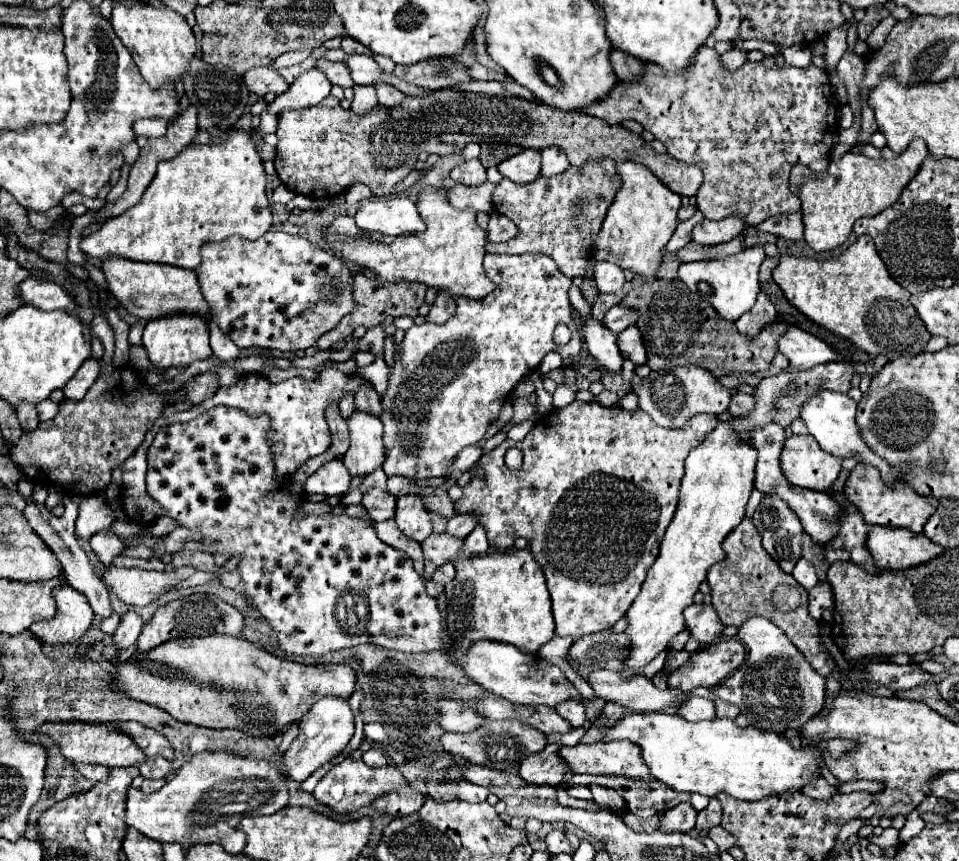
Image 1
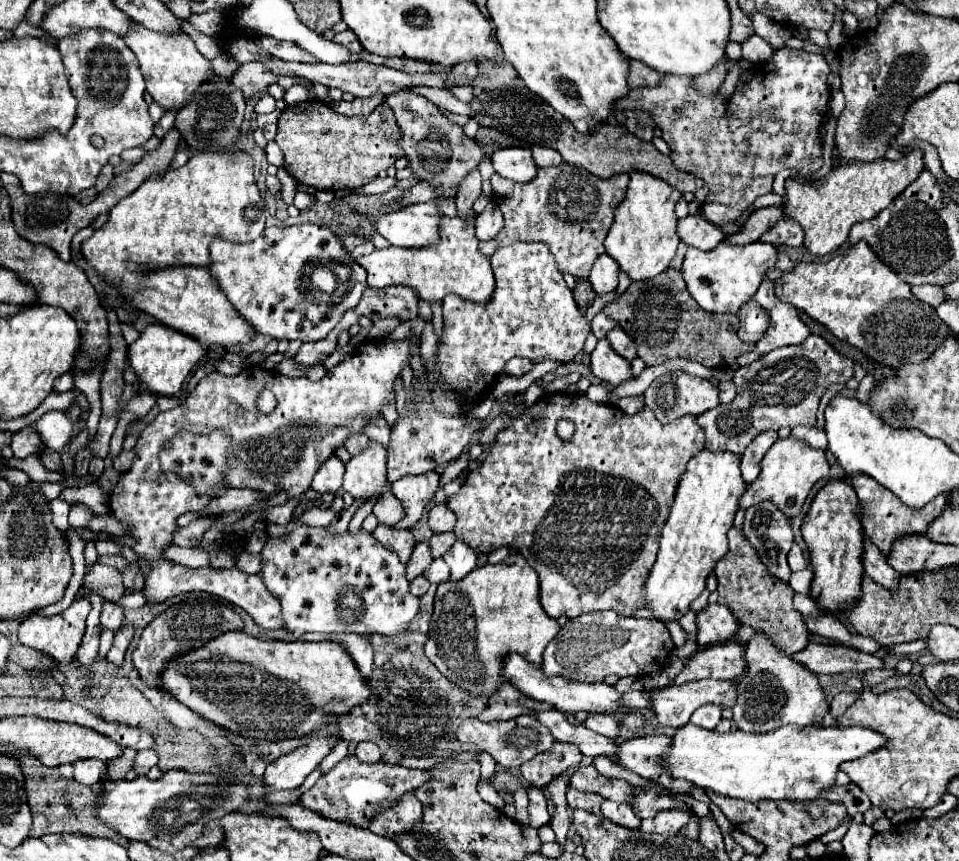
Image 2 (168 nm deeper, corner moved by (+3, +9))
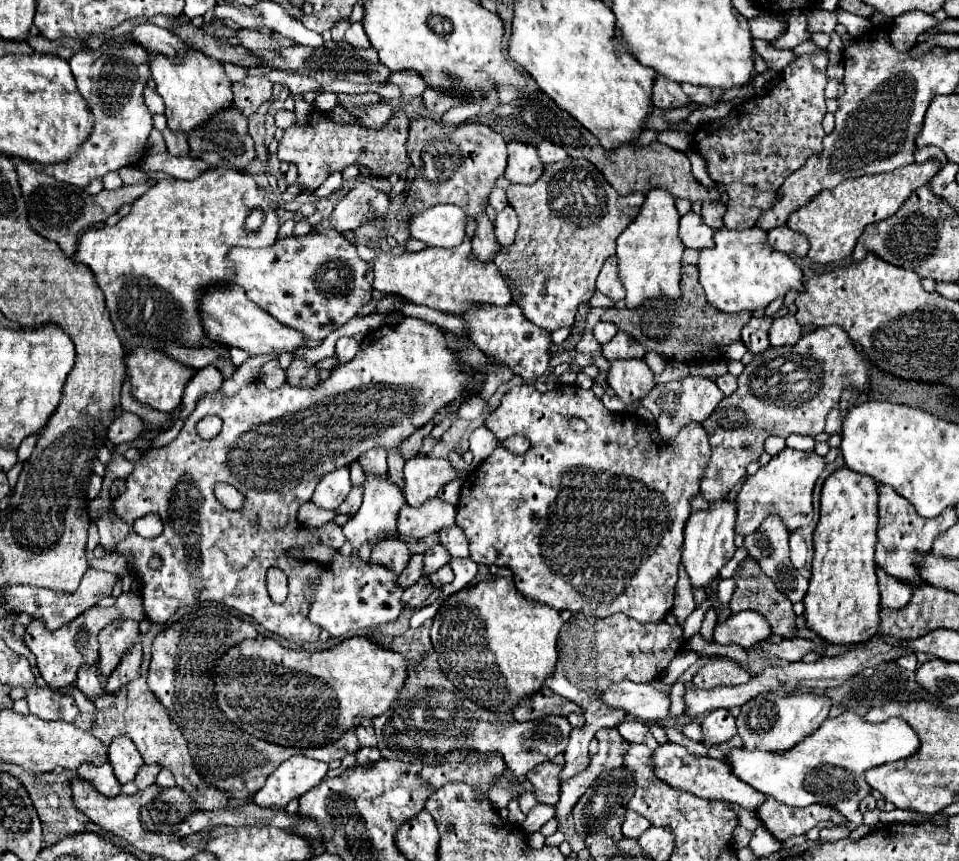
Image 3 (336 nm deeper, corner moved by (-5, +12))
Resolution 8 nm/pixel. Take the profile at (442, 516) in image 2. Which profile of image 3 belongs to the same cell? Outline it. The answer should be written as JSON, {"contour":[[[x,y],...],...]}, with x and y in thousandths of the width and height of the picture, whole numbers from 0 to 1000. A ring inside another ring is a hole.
{"contour":[[[470,611],[468,616],[460,616],[458,627],[468,639],[470,650],[489,646],[489,630],[487,630],[487,625],[479,611]]]}

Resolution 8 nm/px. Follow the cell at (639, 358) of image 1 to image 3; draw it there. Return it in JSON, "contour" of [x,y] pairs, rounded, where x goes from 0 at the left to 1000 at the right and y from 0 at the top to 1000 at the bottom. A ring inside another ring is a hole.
{"contour":[[[643,386],[633,400],[629,400],[627,411],[635,420],[639,420],[639,418],[654,418],[654,416],[670,416],[673,413],[673,404],[664,395],[656,393],[654,388]]]}

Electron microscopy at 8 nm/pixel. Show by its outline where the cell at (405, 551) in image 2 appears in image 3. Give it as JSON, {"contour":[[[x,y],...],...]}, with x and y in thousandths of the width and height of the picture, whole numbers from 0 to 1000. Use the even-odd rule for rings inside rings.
{"contour":[[[412,625],[410,630],[397,630],[397,634],[393,634],[393,639],[387,641],[385,653],[401,657],[401,660],[410,662],[412,667],[418,667],[420,660],[424,657],[426,648],[429,648],[429,643],[426,643],[424,630]]]}

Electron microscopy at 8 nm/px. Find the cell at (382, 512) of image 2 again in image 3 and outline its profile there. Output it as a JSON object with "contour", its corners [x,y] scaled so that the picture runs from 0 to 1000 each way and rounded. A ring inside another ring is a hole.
{"contour":[[[452,578],[452,583],[445,583],[439,590],[429,590],[426,585],[422,585],[414,602],[416,620],[424,625],[443,625],[472,611],[474,595],[474,588],[460,578]]]}

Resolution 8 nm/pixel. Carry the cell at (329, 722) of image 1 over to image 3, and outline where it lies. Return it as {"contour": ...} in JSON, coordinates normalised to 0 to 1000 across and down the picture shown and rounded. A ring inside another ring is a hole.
{"contour":[[[301,880],[278,904],[276,913],[264,925],[264,931],[272,938],[295,941],[306,927],[312,927],[331,913],[341,894],[343,890],[339,885],[324,880]]]}

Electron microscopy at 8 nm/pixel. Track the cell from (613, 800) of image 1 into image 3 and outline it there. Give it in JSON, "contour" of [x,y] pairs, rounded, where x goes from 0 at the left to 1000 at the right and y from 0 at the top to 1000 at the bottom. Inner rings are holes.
{"contour":[[[654,941],[654,945],[652,945],[652,957],[650,957],[650,971],[664,976],[677,959],[679,959],[679,957],[677,957],[673,950],[668,950],[664,943]]]}

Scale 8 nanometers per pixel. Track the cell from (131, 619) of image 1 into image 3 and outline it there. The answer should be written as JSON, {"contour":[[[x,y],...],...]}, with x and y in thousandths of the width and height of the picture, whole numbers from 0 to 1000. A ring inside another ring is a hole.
{"contour":[[[147,748],[145,750],[139,750],[139,755],[135,760],[130,760],[130,769],[126,769],[126,774],[122,774],[122,778],[118,778],[118,783],[114,785],[114,790],[109,794],[109,804],[112,806],[120,806],[130,794],[135,794],[137,790],[141,790],[145,785],[147,764],[149,764]]]}

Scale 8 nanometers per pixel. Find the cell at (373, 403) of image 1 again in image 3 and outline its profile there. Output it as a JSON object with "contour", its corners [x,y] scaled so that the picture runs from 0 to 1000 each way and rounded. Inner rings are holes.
{"contour":[[[414,520],[404,525],[404,537],[406,537],[406,557],[410,562],[414,562],[416,569],[420,569],[420,539],[422,539],[422,534],[414,525]]]}

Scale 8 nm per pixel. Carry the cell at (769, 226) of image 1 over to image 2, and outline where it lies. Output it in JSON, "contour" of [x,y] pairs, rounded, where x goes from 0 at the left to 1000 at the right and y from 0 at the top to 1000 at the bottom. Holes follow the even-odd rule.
{"contour":[[[816,250],[810,257],[810,261],[804,261],[796,271],[794,280],[800,280],[800,282],[806,282],[806,285],[831,287],[831,285],[837,285],[837,266],[835,266],[835,261],[829,254]]]}

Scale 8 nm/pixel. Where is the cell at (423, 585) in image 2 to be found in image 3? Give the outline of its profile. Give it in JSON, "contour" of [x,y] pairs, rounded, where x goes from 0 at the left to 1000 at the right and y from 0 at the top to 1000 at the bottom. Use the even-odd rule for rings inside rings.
{"contour":[[[439,671],[437,676],[433,676],[429,683],[424,683],[420,688],[422,706],[437,706],[437,704],[441,704],[449,688],[452,688],[452,681],[447,681],[447,674]]]}

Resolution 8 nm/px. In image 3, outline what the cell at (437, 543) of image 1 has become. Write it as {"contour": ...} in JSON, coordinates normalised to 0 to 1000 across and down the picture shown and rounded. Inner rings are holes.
{"contour":[[[433,643],[433,646],[429,646],[424,660],[416,667],[414,678],[416,678],[420,685],[426,683],[426,681],[431,681],[431,678],[439,671],[439,653],[441,653],[441,643]]]}

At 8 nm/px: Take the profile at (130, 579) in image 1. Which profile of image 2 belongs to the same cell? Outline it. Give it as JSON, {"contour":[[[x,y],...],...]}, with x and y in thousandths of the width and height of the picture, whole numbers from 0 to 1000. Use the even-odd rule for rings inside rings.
{"contour":[[[105,654],[95,659],[95,663],[87,672],[87,679],[103,689],[112,698],[124,698],[132,689],[126,672],[126,663],[122,659],[105,656]]]}

